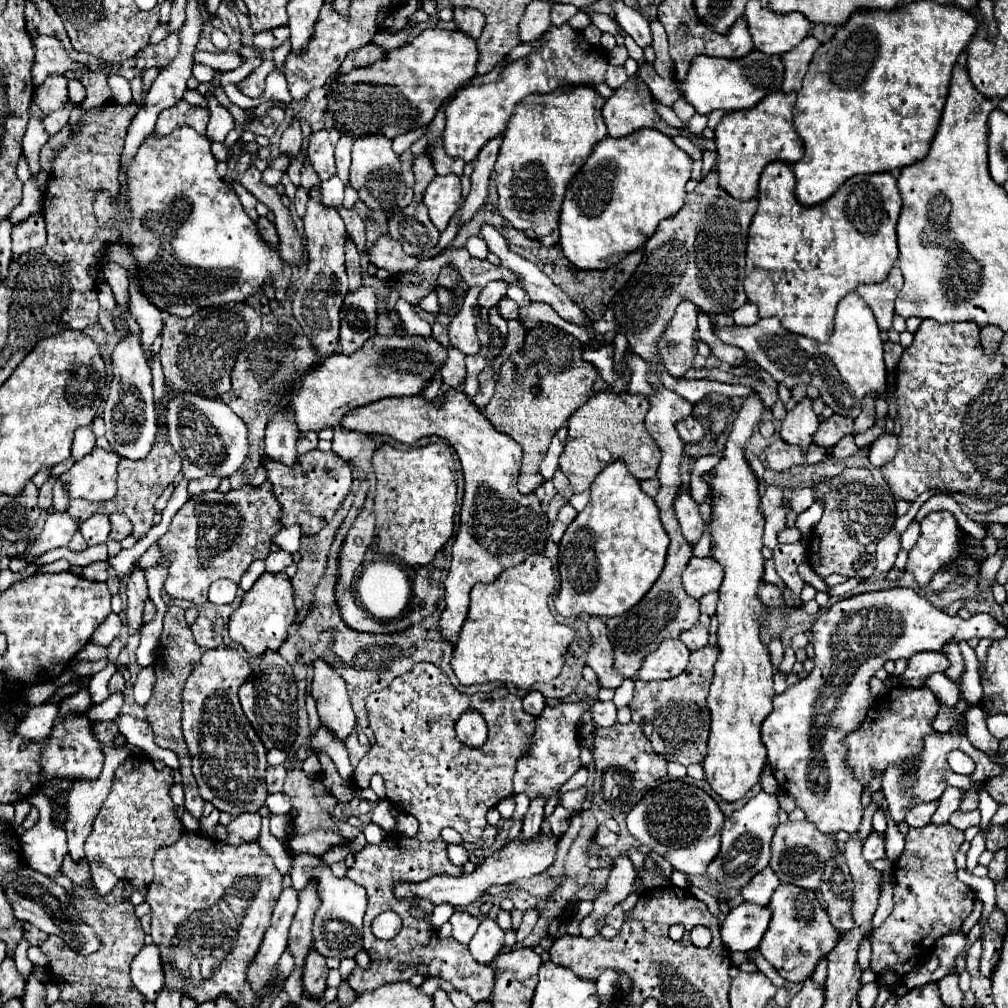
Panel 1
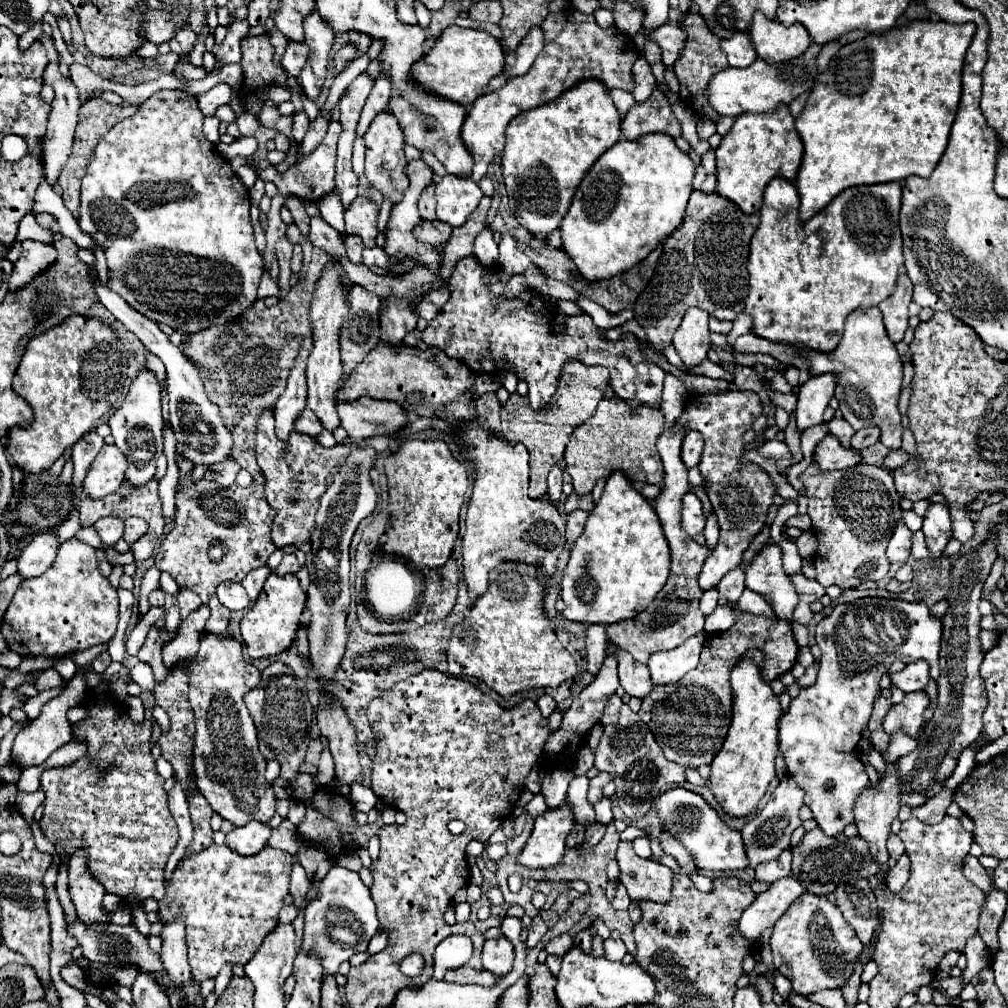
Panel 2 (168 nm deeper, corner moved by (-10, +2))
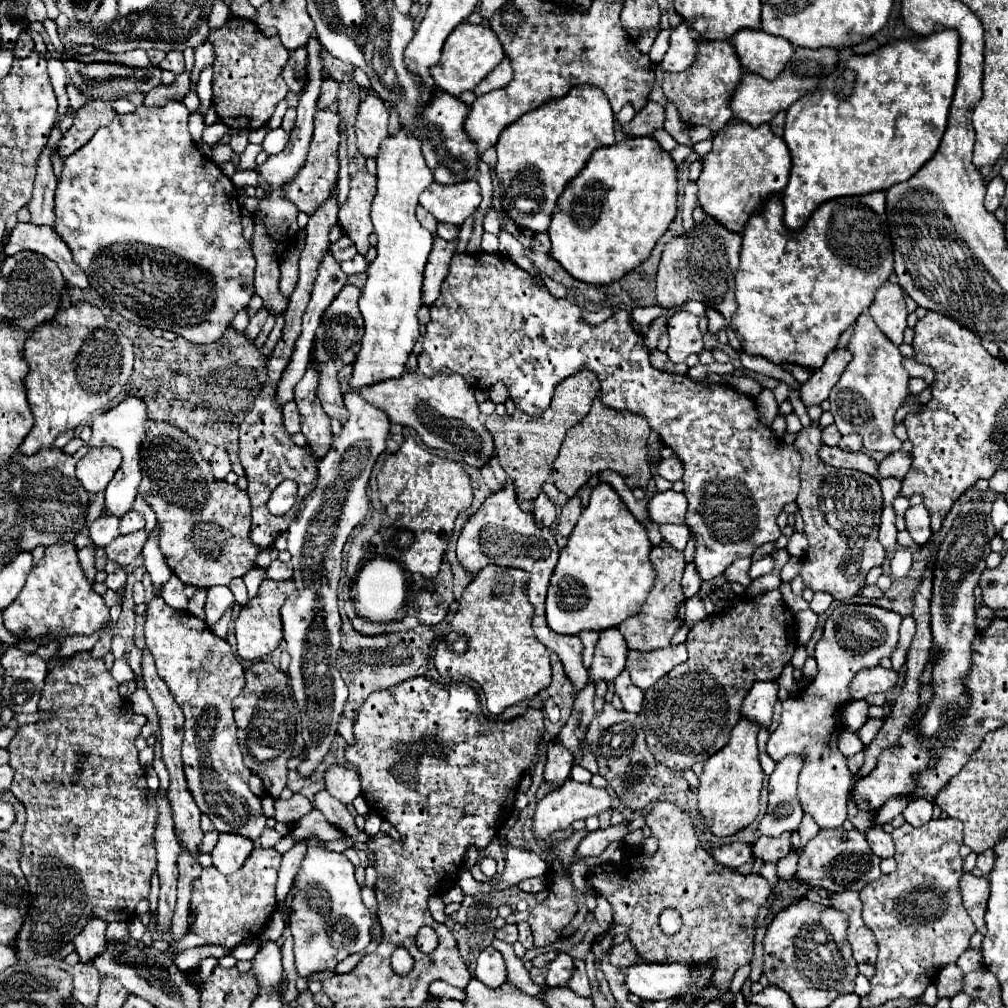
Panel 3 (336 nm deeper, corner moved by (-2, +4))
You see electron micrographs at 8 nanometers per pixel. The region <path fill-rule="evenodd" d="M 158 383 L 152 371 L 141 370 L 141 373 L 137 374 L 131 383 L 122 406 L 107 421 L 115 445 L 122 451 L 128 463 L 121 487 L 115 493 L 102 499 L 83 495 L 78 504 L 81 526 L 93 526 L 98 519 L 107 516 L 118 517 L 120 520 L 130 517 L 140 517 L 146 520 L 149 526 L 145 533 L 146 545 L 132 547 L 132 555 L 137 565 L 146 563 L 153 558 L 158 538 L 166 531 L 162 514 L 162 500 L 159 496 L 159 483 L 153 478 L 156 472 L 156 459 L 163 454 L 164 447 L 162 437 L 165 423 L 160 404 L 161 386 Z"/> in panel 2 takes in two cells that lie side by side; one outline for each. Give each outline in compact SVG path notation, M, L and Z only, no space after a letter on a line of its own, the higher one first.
M141 370L131 383L122 406L107 421L116 447L127 459L124 482L135 489L139 489L153 479L156 472L156 459L163 454L162 437L165 423L160 404L161 386L158 383L152 371Z
M154 478L150 480L149 483L146 483L146 485L139 487L139 489L132 488L123 482L115 493L102 499L83 495L83 497L80 498L78 508L81 526L93 526L98 519L107 516L118 517L120 520L129 519L130 517L140 517L146 520L149 526L145 533L146 545L142 545L142 547L132 547L132 555L137 565L146 563L153 558L158 538L166 531L164 527L165 520L162 514L162 500L160 500L159 496L159 483Z

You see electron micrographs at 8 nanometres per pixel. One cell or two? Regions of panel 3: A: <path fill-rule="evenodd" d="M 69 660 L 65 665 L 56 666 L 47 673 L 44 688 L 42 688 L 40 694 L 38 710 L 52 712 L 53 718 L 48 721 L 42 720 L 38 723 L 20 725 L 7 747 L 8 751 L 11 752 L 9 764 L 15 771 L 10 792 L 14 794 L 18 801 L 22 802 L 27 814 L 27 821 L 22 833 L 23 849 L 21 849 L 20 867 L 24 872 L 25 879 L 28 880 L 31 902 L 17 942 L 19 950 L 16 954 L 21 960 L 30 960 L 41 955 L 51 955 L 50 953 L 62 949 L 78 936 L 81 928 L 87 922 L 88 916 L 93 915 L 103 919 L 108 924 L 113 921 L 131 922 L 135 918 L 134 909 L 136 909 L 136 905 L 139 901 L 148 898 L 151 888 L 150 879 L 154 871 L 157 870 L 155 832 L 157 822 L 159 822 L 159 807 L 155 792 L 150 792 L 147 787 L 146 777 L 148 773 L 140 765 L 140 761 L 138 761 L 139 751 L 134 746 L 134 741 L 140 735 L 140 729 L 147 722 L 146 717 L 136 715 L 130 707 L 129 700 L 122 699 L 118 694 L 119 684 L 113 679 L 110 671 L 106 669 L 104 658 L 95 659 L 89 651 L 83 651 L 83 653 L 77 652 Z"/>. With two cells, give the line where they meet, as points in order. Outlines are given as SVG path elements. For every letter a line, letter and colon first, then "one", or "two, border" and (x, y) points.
A: one

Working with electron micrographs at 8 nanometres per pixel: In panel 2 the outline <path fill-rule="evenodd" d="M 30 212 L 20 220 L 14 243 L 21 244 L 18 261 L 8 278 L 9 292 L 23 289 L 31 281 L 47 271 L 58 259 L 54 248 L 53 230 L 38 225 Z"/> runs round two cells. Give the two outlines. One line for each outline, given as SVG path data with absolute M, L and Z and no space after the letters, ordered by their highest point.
M30 212L25 215L25 218L20 220L18 225L18 232L14 239L14 243L22 244L23 241L39 241L39 243L53 245L54 237L52 237L53 230L45 229L38 225L35 216L32 216Z
M23 241L18 261L14 264L10 278L8 278L9 292L23 289L31 281L47 271L58 259L57 250L53 245L39 243L39 241Z

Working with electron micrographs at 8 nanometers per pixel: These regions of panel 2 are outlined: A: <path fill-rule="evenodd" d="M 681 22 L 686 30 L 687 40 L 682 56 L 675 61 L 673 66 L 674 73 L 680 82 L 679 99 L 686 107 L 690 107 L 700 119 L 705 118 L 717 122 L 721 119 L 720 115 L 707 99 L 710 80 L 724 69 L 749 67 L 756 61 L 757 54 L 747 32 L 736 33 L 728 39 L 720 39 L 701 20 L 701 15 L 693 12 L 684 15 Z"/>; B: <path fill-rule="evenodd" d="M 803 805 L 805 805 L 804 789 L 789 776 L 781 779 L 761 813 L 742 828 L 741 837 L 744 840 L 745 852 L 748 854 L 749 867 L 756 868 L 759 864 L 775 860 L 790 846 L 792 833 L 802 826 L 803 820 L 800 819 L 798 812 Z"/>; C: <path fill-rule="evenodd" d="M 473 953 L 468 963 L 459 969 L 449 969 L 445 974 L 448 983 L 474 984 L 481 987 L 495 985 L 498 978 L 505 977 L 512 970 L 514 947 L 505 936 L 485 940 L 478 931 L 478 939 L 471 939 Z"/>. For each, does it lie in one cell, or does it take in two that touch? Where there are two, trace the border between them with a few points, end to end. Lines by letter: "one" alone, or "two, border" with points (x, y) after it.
A: one
B: one
C: two, border (485, 940), (480, 954), (480, 962), (497, 978)

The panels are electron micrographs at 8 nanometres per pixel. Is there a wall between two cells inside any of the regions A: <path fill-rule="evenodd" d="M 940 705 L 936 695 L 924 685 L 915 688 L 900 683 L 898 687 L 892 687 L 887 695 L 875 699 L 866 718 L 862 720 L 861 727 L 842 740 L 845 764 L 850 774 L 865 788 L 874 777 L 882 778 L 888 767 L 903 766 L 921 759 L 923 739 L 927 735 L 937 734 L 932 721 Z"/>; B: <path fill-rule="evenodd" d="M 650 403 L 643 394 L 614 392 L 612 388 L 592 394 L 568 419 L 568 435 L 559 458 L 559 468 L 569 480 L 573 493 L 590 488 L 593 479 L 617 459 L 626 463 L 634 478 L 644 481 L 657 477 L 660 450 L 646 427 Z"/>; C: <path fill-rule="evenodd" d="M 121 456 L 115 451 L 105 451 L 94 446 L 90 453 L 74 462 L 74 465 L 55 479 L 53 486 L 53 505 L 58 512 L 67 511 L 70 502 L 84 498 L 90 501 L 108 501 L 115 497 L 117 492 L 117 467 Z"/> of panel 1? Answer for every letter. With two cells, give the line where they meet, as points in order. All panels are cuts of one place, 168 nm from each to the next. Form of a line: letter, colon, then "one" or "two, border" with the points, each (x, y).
A: one
B: one
C: one

